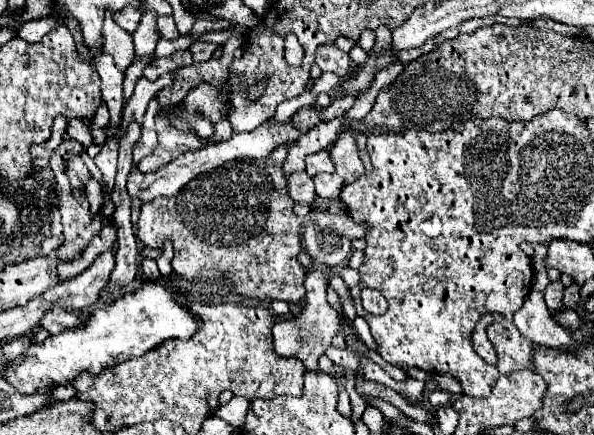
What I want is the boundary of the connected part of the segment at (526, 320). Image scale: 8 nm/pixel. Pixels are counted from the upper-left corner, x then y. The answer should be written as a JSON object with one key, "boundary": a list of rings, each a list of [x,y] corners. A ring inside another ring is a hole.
{"boundary":[[[531,289],[523,307],[515,315],[517,329],[529,337],[535,345],[555,347],[555,349],[573,349],[573,335],[557,325],[543,301],[543,293]]]}

